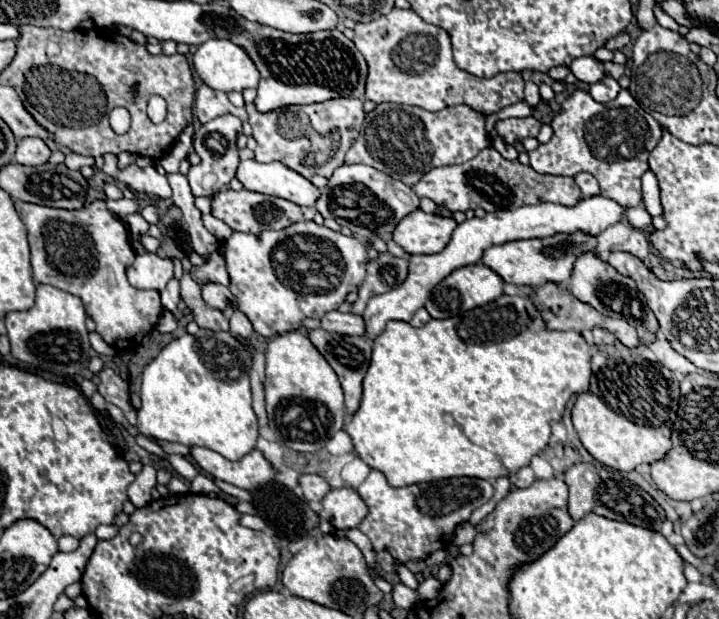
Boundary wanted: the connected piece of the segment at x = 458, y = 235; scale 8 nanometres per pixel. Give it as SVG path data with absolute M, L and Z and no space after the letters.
M602 195L580 199L572 207L554 205L554 203L538 203L538 205L524 205L514 211L496 211L496 213L486 213L484 217L472 217L454 229L450 243L440 253L410 255L410 271L408 271L406 281L400 287L396 287L394 291L376 295L368 301L366 311L362 315L364 323L366 323L364 335L368 339L376 339L384 331L384 327L390 319L410 321L412 315L424 305L428 291L432 291L432 287L436 287L436 283L440 283L440 279L444 279L444 275L450 275L456 267L466 267L466 265L478 263L482 251L492 245L520 241L520 239L542 239L542 237L552 237L556 233L572 235L576 231L596 237L604 229L608 229L610 225L614 225L622 219L624 219L624 207Z

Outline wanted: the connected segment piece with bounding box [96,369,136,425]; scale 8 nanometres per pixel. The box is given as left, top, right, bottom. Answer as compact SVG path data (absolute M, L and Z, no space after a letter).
M102 369L96 377L96 383L98 383L98 393L108 403L120 407L124 411L126 419L136 425L136 411L132 409L130 399L128 399L128 385L120 379L120 375L114 373L112 369Z

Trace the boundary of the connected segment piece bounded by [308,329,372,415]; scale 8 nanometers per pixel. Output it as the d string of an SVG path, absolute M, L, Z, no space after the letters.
M314 329L308 333L310 341L314 343L314 347L324 355L324 359L330 363L330 367L336 371L342 389L344 389L344 403L346 403L346 411L348 415L354 415L360 407L360 399L362 399L362 381L364 375L368 371L368 363L372 357L372 343L364 337L350 337L350 335L332 335L324 329Z

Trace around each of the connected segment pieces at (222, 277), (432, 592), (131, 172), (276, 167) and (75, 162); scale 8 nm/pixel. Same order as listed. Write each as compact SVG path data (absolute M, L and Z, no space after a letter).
M216 251L214 259L210 259L208 263L204 263L200 267L192 267L190 273L198 283L222 283L222 285L228 285L228 273L226 273L224 259L222 259L220 251Z
M430 575L430 577L424 577L420 583L418 583L418 595L420 599L434 599L438 595L438 589L442 587L442 583L436 579L436 575Z
M104 155L104 159L106 159L104 173L110 175L112 179L124 181L138 195L142 193L142 195L154 195L154 197L160 197L160 199L170 199L172 189L170 189L166 177L160 175L154 167L140 169L138 165L128 165L124 171L120 171L116 167L116 157L114 155Z
M256 159L240 161L236 169L236 179L248 191L276 195L294 201L300 207L312 207L320 197L320 191L300 173L286 167L280 161L258 163Z
M68 153L66 155L66 167L68 169L82 169L82 167L86 167L86 165L90 165L90 167L94 167L94 157L86 157L86 155L80 155L80 153Z

